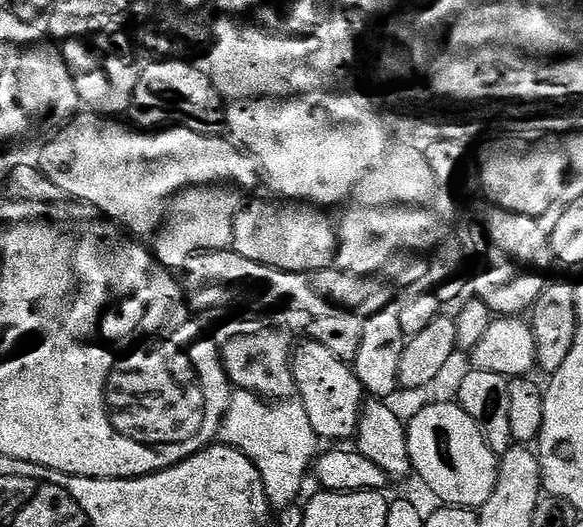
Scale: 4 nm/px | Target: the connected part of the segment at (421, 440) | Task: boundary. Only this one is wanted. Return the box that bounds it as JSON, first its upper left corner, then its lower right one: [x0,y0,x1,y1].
[406,401,499,511]

